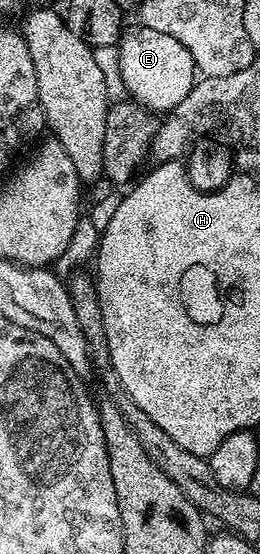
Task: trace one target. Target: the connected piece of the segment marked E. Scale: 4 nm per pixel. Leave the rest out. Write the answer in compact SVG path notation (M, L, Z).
M135 26L135 29L124 31L118 45L119 51L119 76L123 79L125 87L131 91L131 96L139 104L144 104L144 109L150 110L155 114L164 114L163 112L175 110L178 103L190 93L190 90L197 83L197 69L195 67L195 59L193 54L189 54L189 50L185 50L185 46L181 46L181 42L177 42L177 38L173 38L169 34L161 34L152 28L144 28Z

